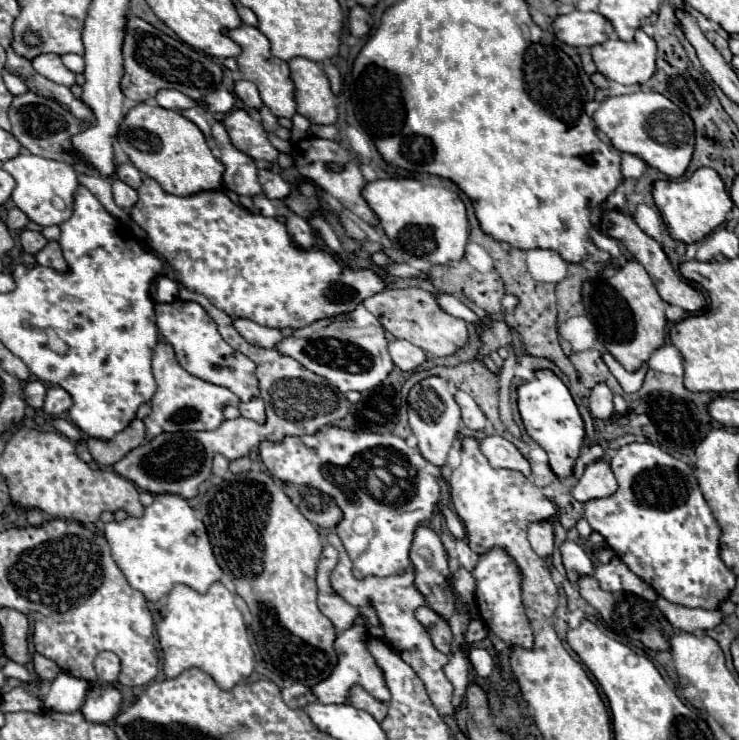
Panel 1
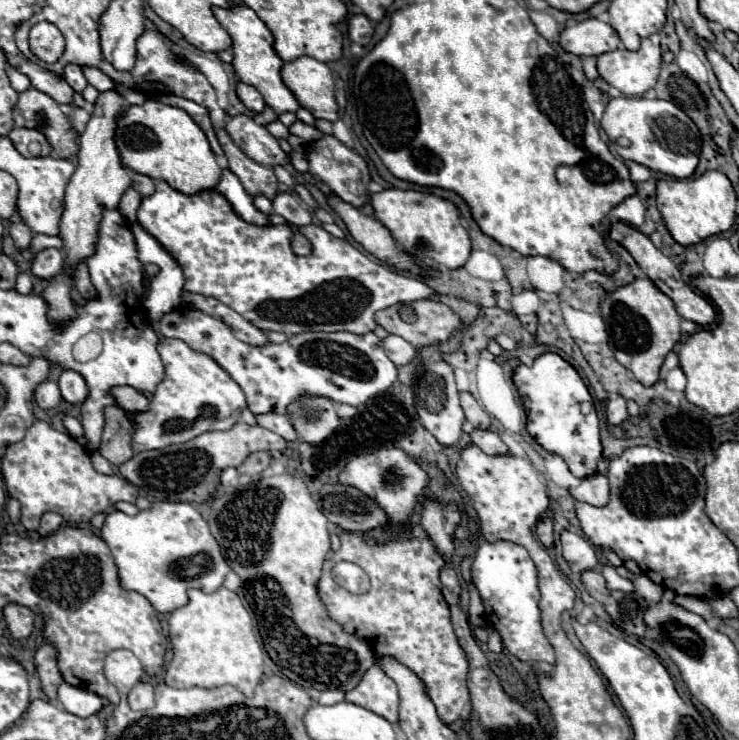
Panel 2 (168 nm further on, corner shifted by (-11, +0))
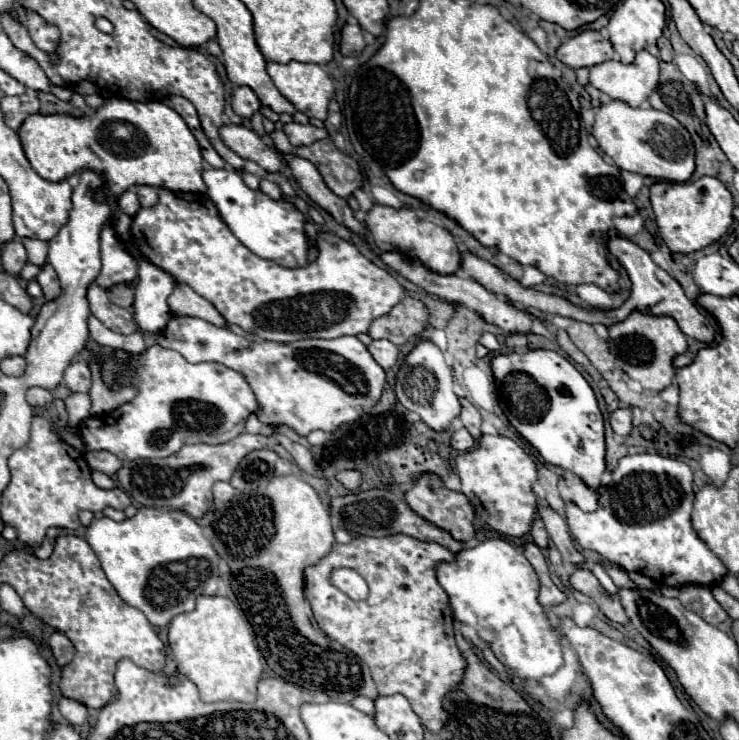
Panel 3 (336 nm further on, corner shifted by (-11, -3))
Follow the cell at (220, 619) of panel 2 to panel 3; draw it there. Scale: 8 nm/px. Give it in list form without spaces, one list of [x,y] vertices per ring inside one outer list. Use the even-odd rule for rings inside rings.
[[[199,596],[197,608],[193,612],[179,614],[169,624],[169,646],[177,662],[177,674],[189,678],[201,694],[203,702],[251,702],[257,696],[257,682],[261,678],[261,652],[255,644],[255,632],[243,616],[243,610],[227,596]]]

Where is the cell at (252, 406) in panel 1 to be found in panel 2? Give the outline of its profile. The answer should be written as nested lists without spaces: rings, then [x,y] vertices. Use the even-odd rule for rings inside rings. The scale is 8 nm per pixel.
[[[267,413],[267,415],[259,415],[257,417],[257,423],[277,435],[281,435],[285,441],[289,443],[297,443],[299,441],[299,435],[297,431],[293,429],[291,421],[285,417],[285,415],[277,415],[277,413]]]

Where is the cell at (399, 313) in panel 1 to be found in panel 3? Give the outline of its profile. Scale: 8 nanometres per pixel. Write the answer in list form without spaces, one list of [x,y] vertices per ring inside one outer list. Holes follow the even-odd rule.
[[[403,298],[389,314],[377,318],[371,328],[371,338],[387,338],[393,344],[401,346],[409,338],[419,336],[429,324],[429,310],[421,300]]]

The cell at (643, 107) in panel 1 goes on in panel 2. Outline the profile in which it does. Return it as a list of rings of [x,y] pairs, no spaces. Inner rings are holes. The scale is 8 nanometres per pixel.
[[[615,97],[609,99],[601,117],[601,127],[607,133],[611,145],[625,161],[647,165],[651,171],[659,171],[677,179],[691,177],[699,151],[701,135],[697,125],[673,103],[661,99],[637,99],[637,97]]]

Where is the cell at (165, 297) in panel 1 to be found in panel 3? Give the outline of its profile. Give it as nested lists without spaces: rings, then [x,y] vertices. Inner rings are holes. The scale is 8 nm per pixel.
[[[133,250],[133,256],[139,262],[139,276],[137,276],[135,300],[133,300],[137,326],[143,332],[163,332],[167,320],[171,318],[167,298],[173,292],[175,280],[171,274],[163,272],[159,266],[143,258],[139,250]]]

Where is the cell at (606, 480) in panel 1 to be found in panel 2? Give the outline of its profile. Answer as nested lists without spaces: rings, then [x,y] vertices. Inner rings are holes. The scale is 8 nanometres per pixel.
[[[591,475],[581,479],[581,483],[577,487],[571,487],[569,493],[583,503],[595,505],[595,507],[603,507],[609,501],[609,481],[605,475]]]

